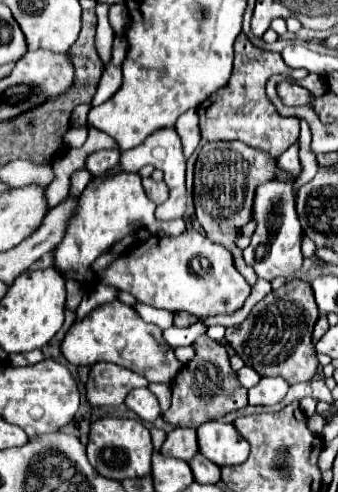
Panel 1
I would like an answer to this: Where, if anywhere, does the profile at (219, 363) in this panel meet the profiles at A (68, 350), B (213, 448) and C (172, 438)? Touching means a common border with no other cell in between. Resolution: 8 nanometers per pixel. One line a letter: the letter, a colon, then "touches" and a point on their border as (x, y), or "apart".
A: touches (176, 374)
B: touches (206, 421)
C: touches (186, 427)

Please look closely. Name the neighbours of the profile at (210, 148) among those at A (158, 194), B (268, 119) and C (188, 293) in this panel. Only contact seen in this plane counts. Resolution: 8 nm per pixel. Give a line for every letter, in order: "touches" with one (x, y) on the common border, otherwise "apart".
A: apart
B: touches (246, 145)
C: touches (231, 256)

